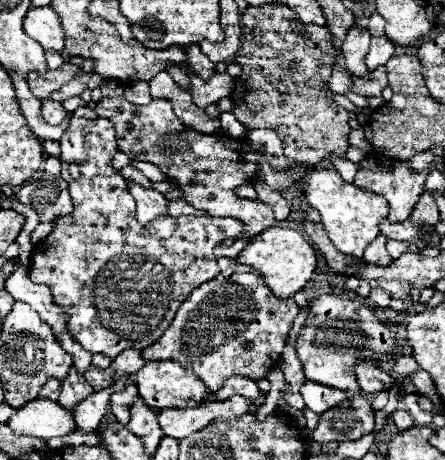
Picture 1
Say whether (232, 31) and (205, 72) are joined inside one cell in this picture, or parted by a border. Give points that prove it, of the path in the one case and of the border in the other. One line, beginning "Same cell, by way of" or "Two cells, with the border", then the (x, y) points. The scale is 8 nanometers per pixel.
Two cells, with the border (199, 44), (200, 50), (210, 59), (210, 62), (213, 62), (215, 65)

